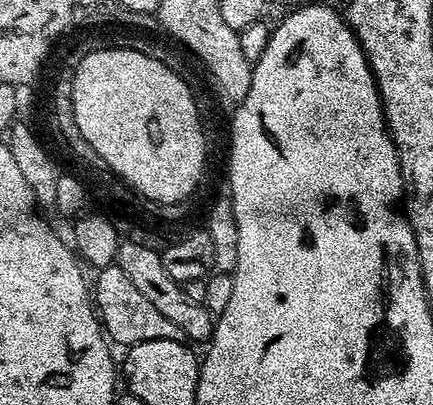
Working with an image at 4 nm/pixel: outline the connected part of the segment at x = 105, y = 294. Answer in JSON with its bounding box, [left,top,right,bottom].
[94,265,186,349]

